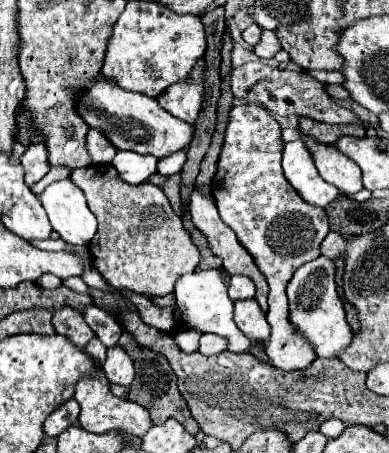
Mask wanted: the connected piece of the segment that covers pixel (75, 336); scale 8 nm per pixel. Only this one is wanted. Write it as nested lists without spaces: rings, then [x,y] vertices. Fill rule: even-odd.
[[[72,308],[56,310],[54,316],[52,316],[52,326],[54,326],[56,334],[66,336],[72,344],[76,344],[80,348],[84,348],[92,340],[92,336],[94,336],[90,326],[84,322],[84,316],[80,316]]]

